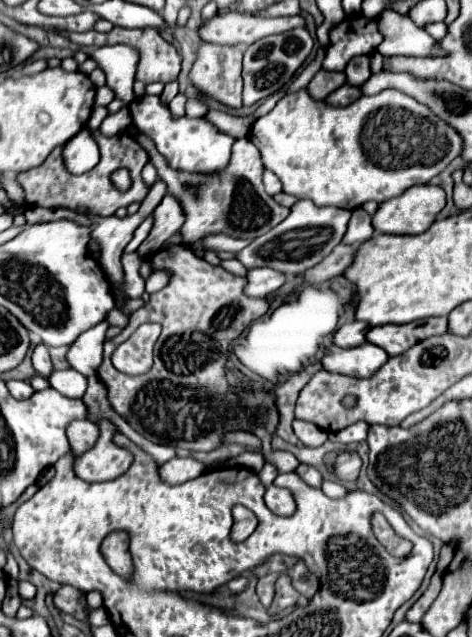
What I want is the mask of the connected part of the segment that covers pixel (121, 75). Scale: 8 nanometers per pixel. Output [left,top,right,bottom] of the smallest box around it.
[91,45,137,105]

